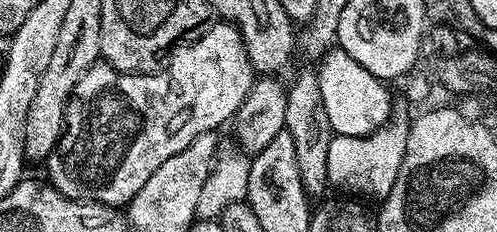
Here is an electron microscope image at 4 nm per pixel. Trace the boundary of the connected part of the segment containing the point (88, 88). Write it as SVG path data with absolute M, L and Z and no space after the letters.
M215 22L201 38L192 42L187 48L175 52L174 59L156 72L117 72L111 64L105 62L92 64L72 90L70 101L66 103L66 124L62 127L62 136L44 161L46 172L50 175L47 176L48 182L69 200L91 200L97 204L106 204L110 208L129 205L130 199L137 194L140 186L144 186L144 182L148 182L148 178L152 178L152 174L156 174L156 170L160 170L160 166L164 166L164 162L168 162L172 154L180 154L180 150L187 148L200 134L221 129L220 126L225 120L233 121L238 108L246 101L246 96L255 83L256 73L250 65L241 34L237 27L229 22Z

